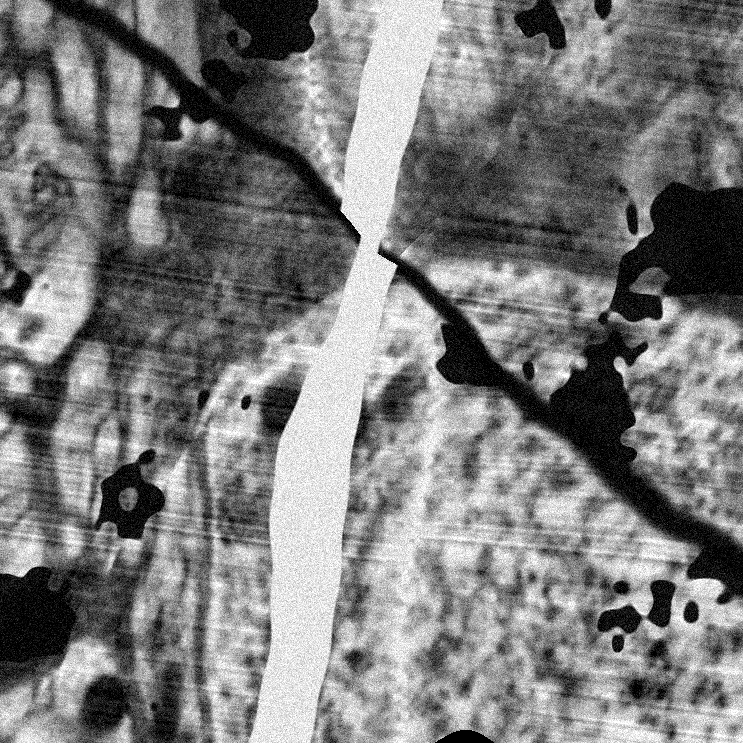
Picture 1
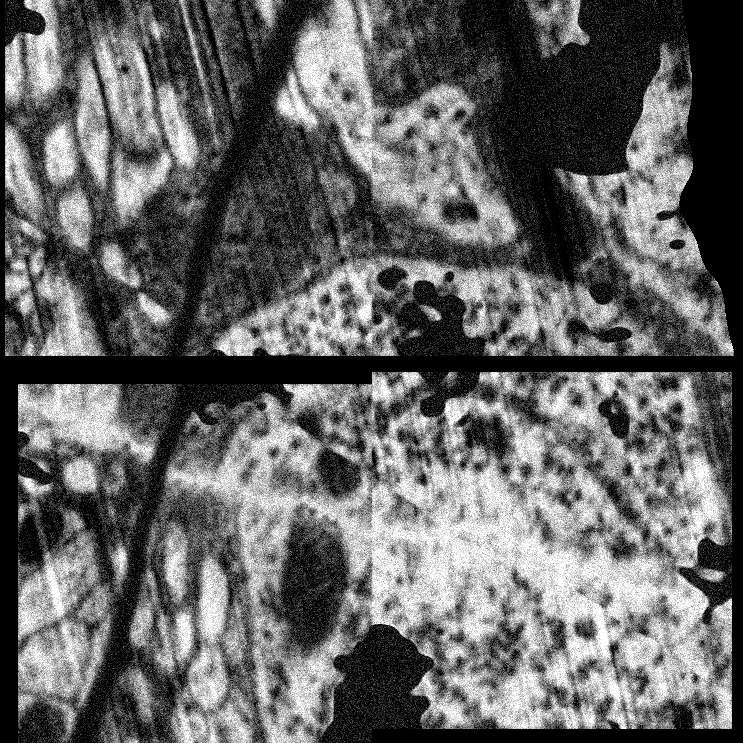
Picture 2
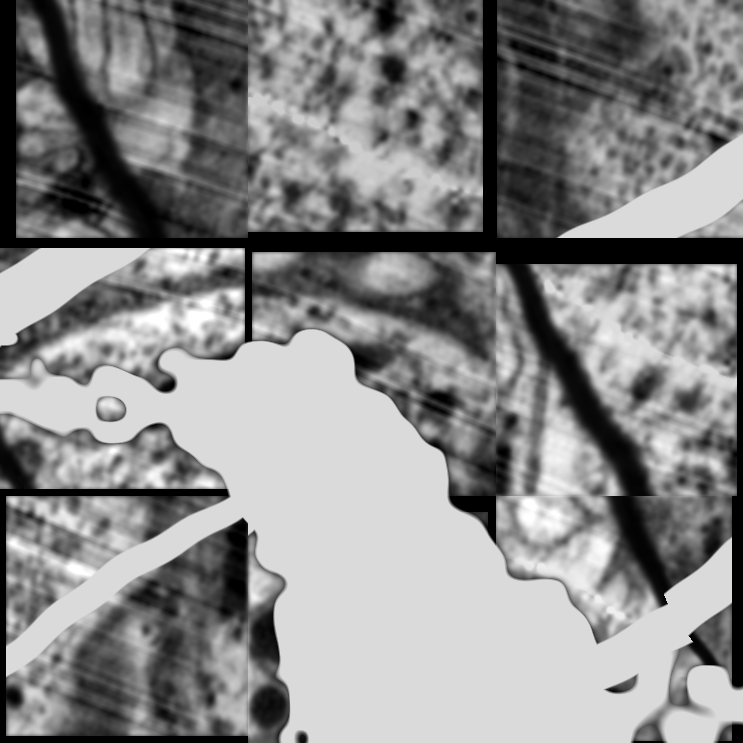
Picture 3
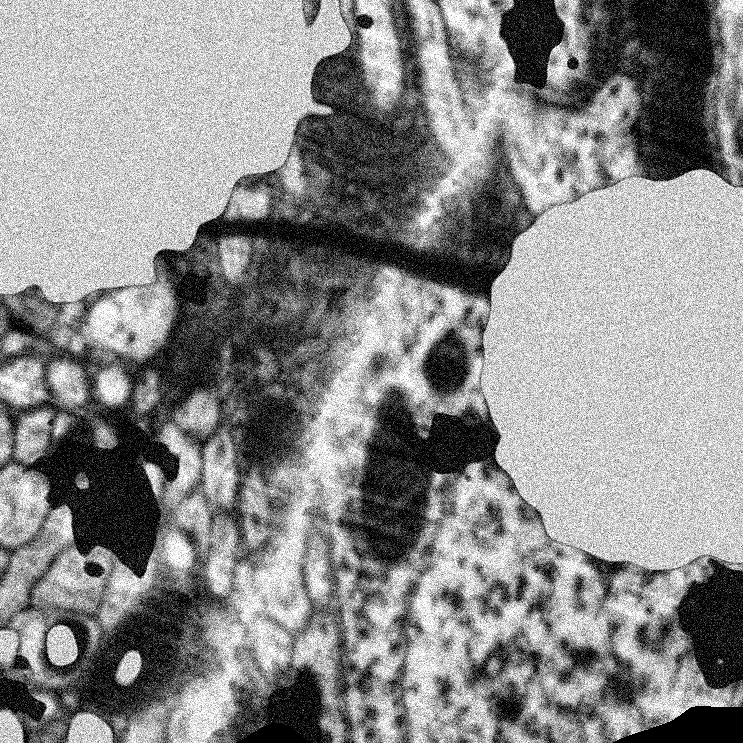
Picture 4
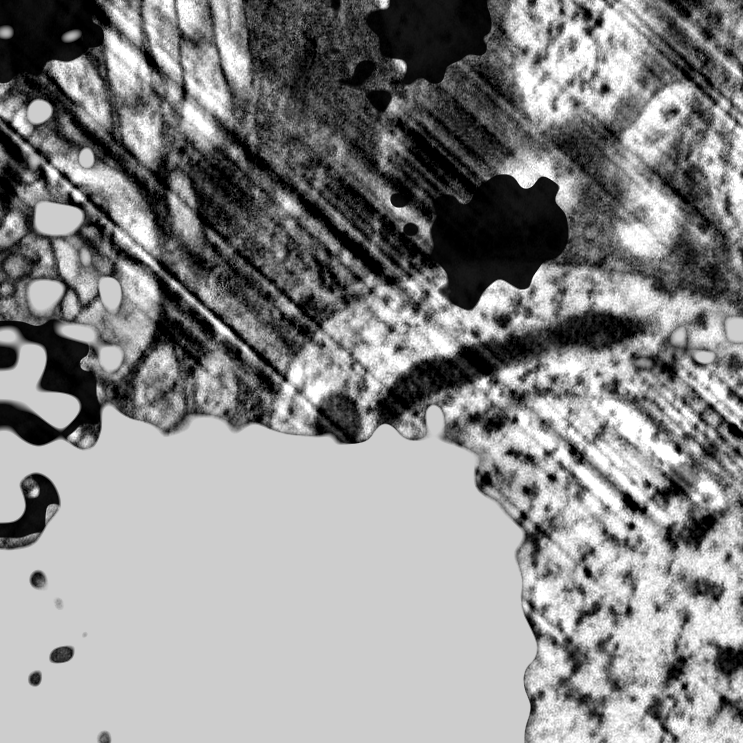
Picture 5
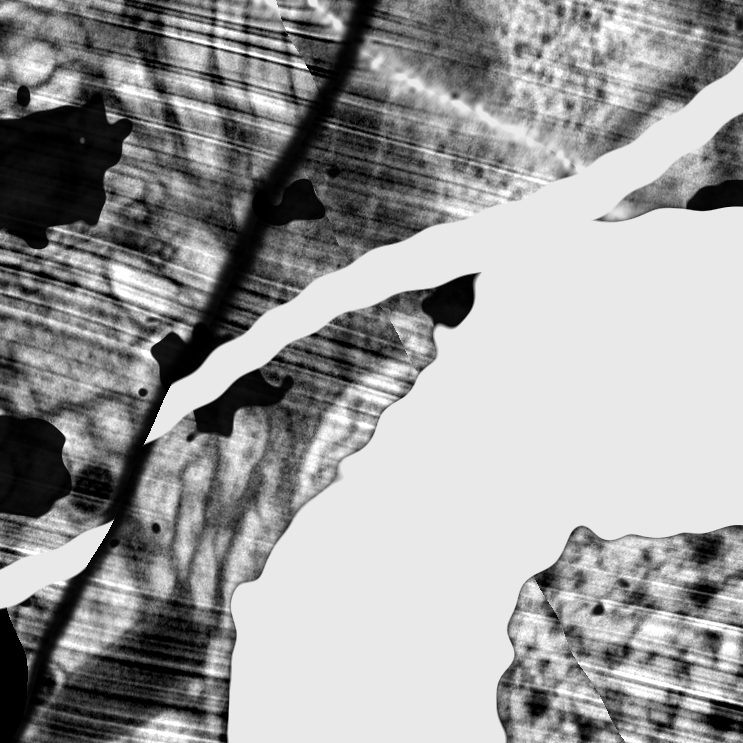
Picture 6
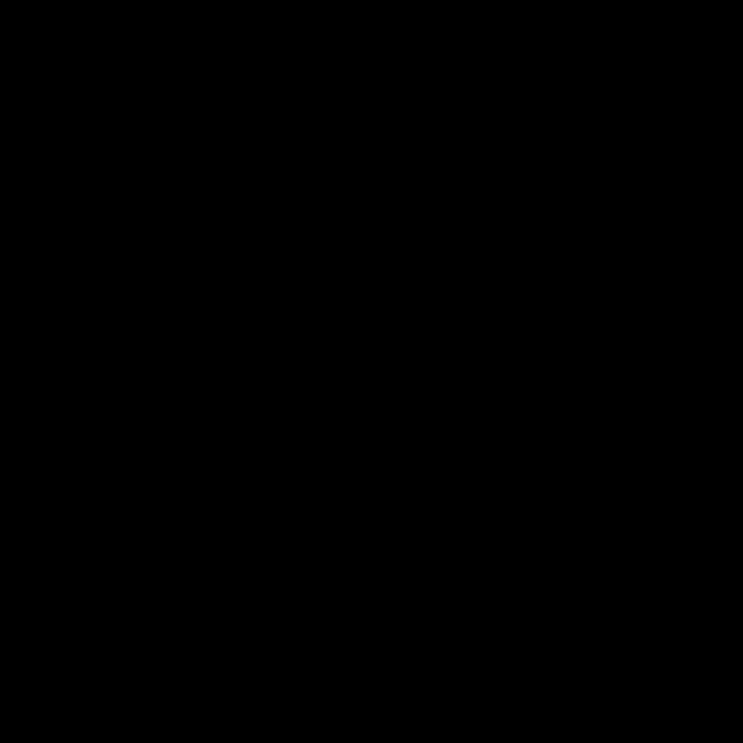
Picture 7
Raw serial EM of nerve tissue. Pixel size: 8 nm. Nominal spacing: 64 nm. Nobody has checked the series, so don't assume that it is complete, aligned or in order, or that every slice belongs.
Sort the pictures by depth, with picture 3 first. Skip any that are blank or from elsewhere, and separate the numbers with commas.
3, 6, 5, 1, 2, 4

